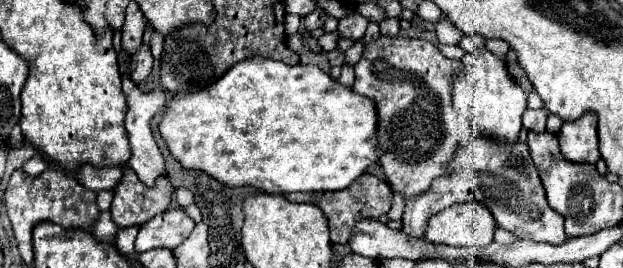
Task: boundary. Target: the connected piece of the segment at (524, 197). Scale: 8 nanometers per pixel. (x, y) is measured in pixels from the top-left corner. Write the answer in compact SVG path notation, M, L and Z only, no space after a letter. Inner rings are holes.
M476 134L466 148L458 148L452 164L452 174L432 182L432 188L406 204L402 222L408 236L422 236L428 220L440 210L456 202L480 202L496 220L496 226L512 232L518 238L530 238L534 242L562 244L566 242L564 218L552 210L546 202L538 170L530 158L528 146L522 142L504 144L492 138Z

